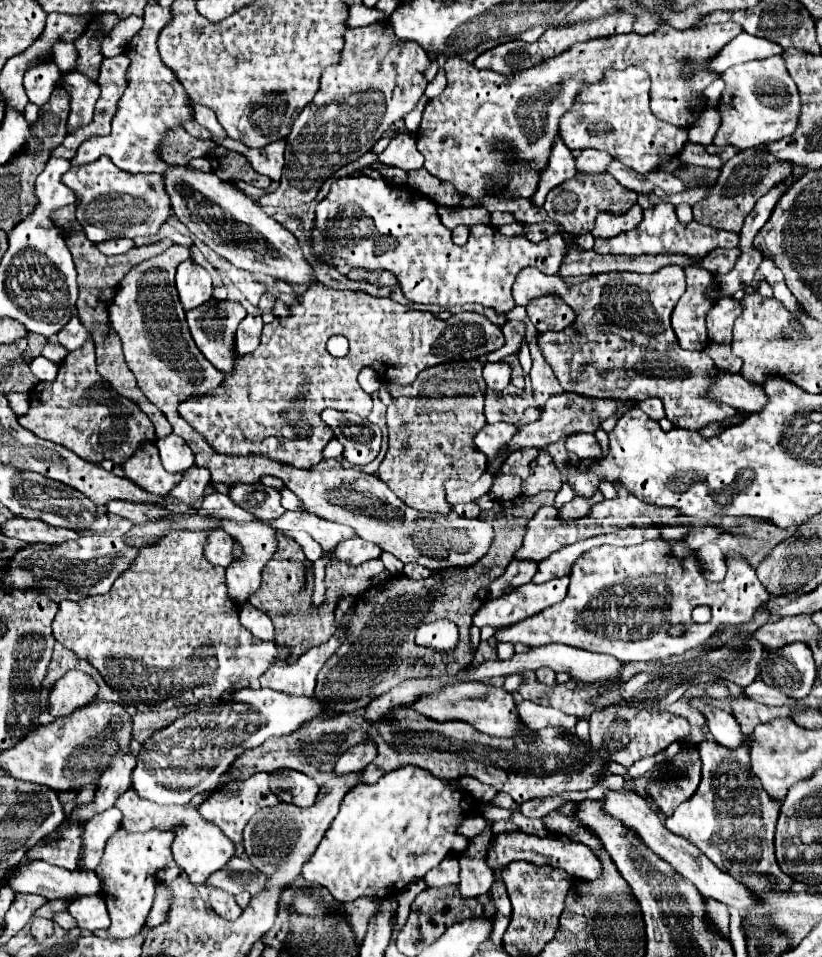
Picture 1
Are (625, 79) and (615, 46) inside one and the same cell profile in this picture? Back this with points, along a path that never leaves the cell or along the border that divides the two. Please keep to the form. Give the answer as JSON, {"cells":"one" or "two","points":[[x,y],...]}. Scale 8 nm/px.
{"cells":"two","points":[[574,98],[576,93],[581,90],[582,85],[601,81],[606,69],[622,70],[629,66],[640,66],[650,76],[651,112],[662,120]]}

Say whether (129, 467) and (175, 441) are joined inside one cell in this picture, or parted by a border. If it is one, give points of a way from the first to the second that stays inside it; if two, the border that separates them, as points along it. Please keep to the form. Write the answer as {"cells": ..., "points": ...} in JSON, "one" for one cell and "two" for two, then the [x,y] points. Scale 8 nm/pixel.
{"cells":"two","points":[[156,443],[159,451],[159,458],[161,459],[161,464],[163,464],[163,468],[165,468],[165,470],[170,473],[182,473]]}

